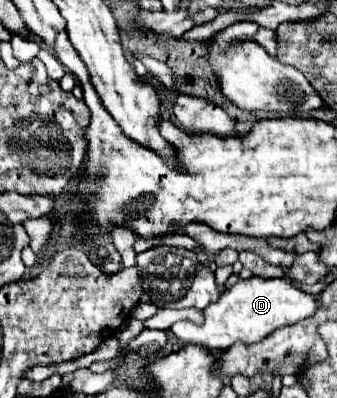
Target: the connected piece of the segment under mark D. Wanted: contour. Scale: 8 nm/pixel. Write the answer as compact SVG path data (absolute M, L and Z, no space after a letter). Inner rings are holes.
M252 276L248 280L240 280L230 290L226 290L218 302L206 306L202 310L204 314L202 324L182 320L178 324L172 324L170 332L184 344L200 344L210 350L224 350L232 346L236 340L242 340L244 344L260 342L270 332L282 326L296 324L314 312L316 312L316 298L306 292L300 292L292 282L284 278L262 280L262 278Z

